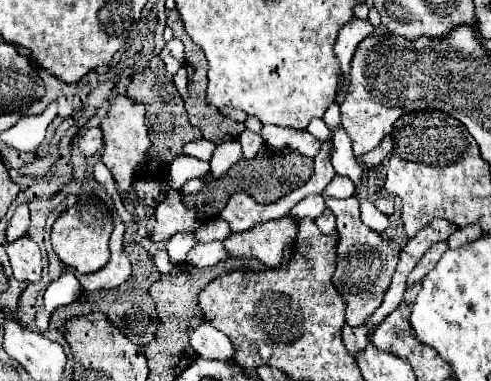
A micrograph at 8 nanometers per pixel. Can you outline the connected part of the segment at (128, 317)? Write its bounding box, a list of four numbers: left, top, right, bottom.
[69,260,161,346]

